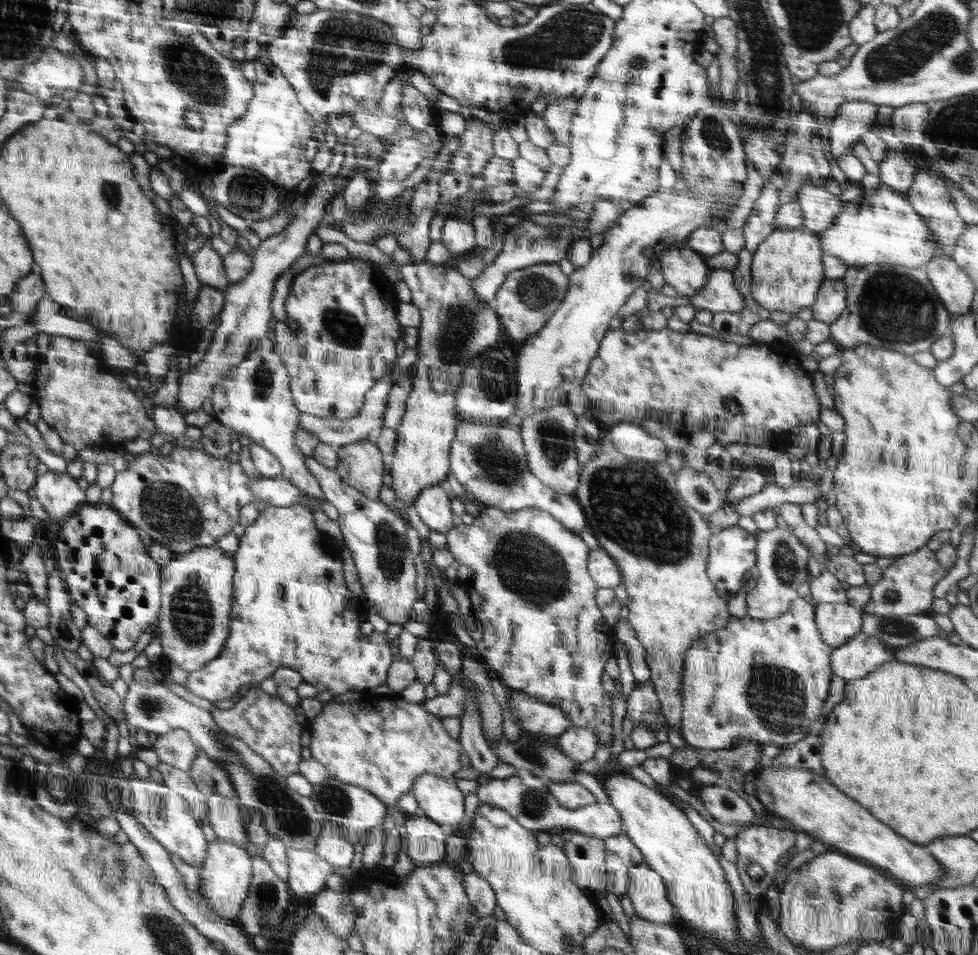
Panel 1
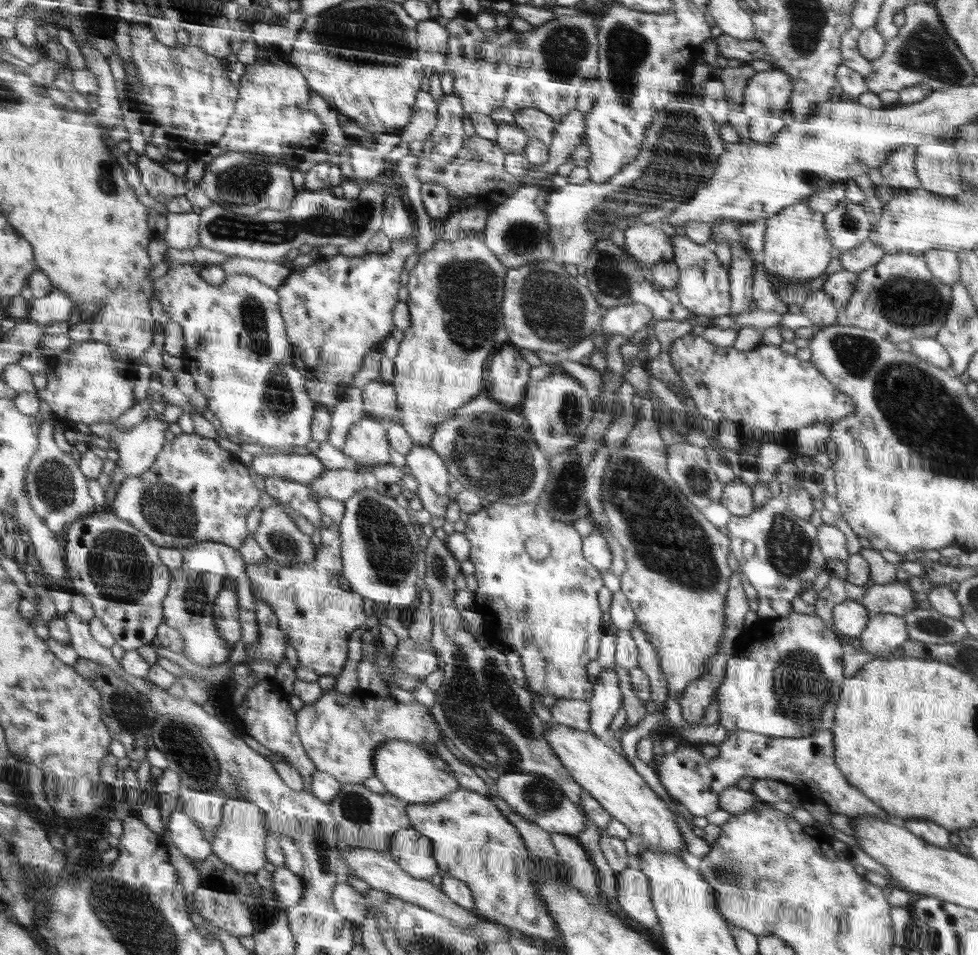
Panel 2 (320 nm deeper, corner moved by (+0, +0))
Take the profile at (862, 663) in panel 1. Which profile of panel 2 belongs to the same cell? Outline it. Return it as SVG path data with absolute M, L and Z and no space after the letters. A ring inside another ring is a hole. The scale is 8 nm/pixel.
M877 614L870 616L866 629L858 636L862 652L873 654L876 658L890 656L894 650L909 640L906 632L907 622L904 616L895 614Z

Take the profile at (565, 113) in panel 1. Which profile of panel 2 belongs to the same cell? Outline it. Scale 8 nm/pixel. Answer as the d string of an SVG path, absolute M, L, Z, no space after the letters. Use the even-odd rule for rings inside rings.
M526 108L513 112L513 115L514 124L523 128L528 137L541 140L547 145L551 144L557 124L545 112Z

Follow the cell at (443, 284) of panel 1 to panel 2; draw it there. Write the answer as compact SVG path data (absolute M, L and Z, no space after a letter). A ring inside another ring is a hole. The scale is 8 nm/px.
M470 232L458 235L456 238L442 240L438 238L433 248L425 251L418 258L414 269L409 272L407 281L410 299L406 304L410 313L410 326L404 330L404 338L400 341L397 355L394 357L394 380L391 385L395 387L398 393L399 423L406 430L410 439L416 446L429 445L432 438L435 437L438 424L452 418L452 415L465 402L482 394L482 372L484 372L484 362L490 354L499 351L502 347L509 345L508 331L503 323L503 298L504 282L507 268L499 261L499 258L485 245L483 234L481 232Z

